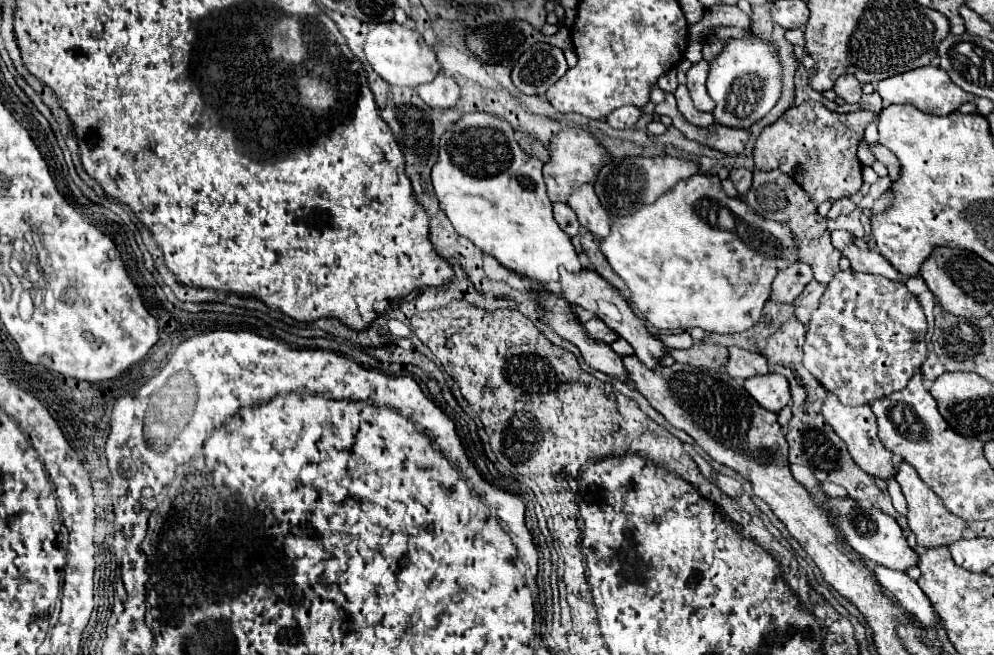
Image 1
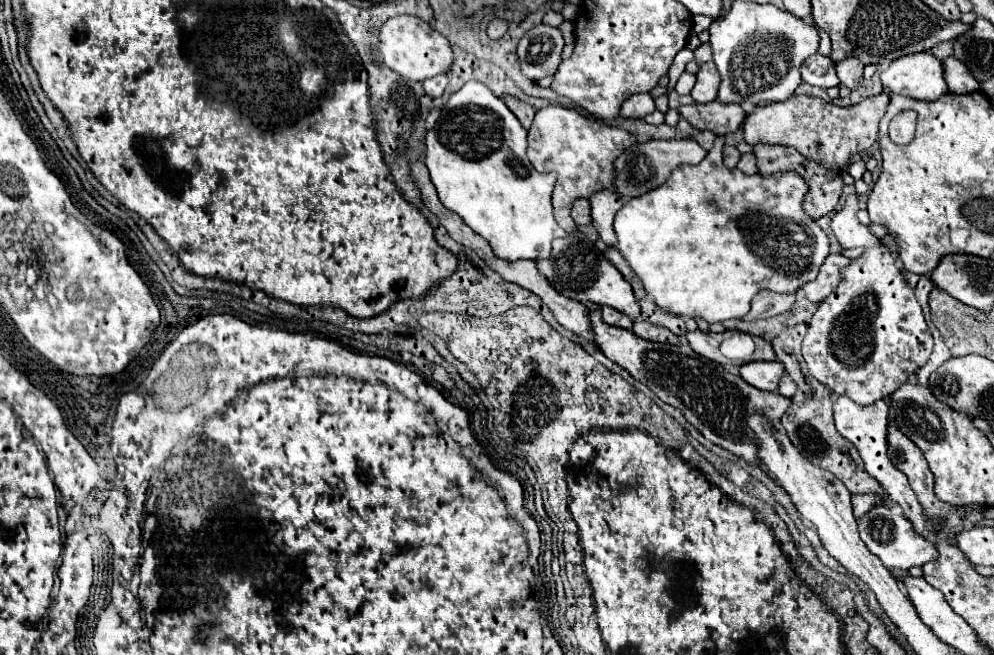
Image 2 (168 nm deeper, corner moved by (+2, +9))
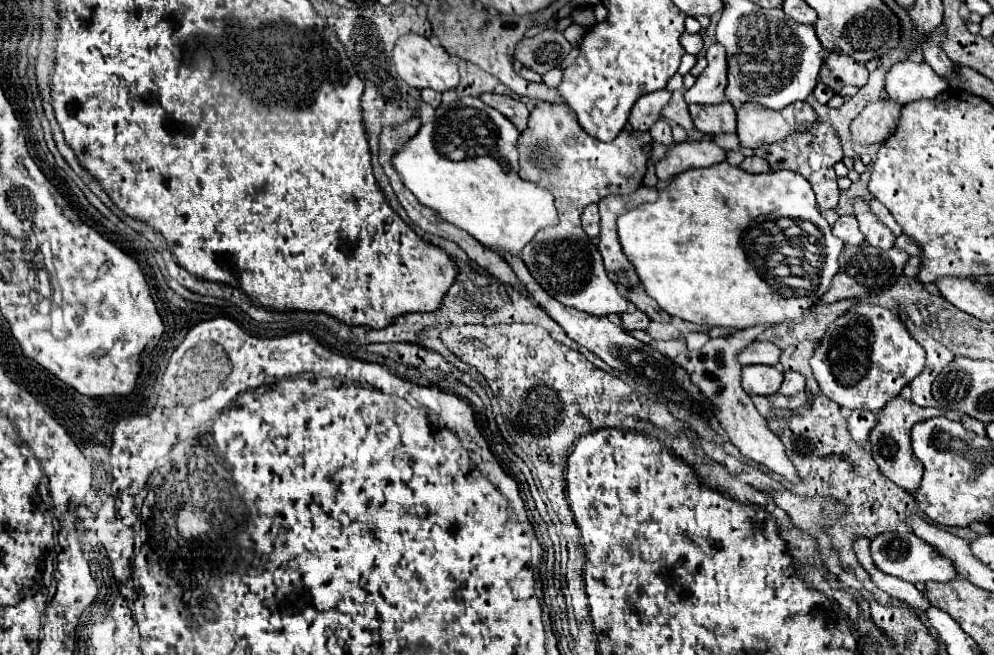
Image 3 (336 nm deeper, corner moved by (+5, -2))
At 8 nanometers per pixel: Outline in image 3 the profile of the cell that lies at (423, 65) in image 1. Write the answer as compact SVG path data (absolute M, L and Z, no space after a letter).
M409 34L405 38L399 38L393 50L393 62L397 68L397 74L413 88L431 88L435 92L445 92L451 88L457 88L459 84L459 72L457 72L457 62L453 56L449 56L449 52L439 46L433 44L429 38L425 36L417 36L417 34Z

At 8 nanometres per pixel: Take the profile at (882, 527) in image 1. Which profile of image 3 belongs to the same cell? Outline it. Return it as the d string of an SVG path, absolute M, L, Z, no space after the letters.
M887 532L871 540L871 554L875 560L875 566L891 576L897 576L905 582L949 582L957 578L957 570L953 566L953 560L939 554L937 548L931 544L919 540L915 534L903 534L903 532Z

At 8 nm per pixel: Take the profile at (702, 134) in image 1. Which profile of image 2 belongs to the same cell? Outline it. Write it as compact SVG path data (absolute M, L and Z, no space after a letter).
M720 101L708 103L708 105L686 105L678 107L678 113L696 129L700 131L712 131L716 135L730 135L734 133L742 121L746 119L746 113L740 105L724 105Z

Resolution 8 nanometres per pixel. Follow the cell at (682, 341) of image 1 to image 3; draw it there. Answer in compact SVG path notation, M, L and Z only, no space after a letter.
M753 342L749 348L745 348L739 356L739 362L743 366L747 364L769 364L775 366L779 362L781 350L773 342Z

